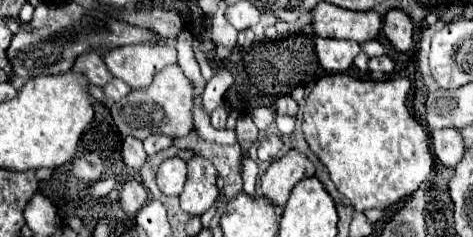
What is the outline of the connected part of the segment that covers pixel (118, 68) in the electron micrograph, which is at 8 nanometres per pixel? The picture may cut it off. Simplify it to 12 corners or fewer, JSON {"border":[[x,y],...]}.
{"border":[[124,45],[104,53],[132,89],[176,63],[172,45]]}

